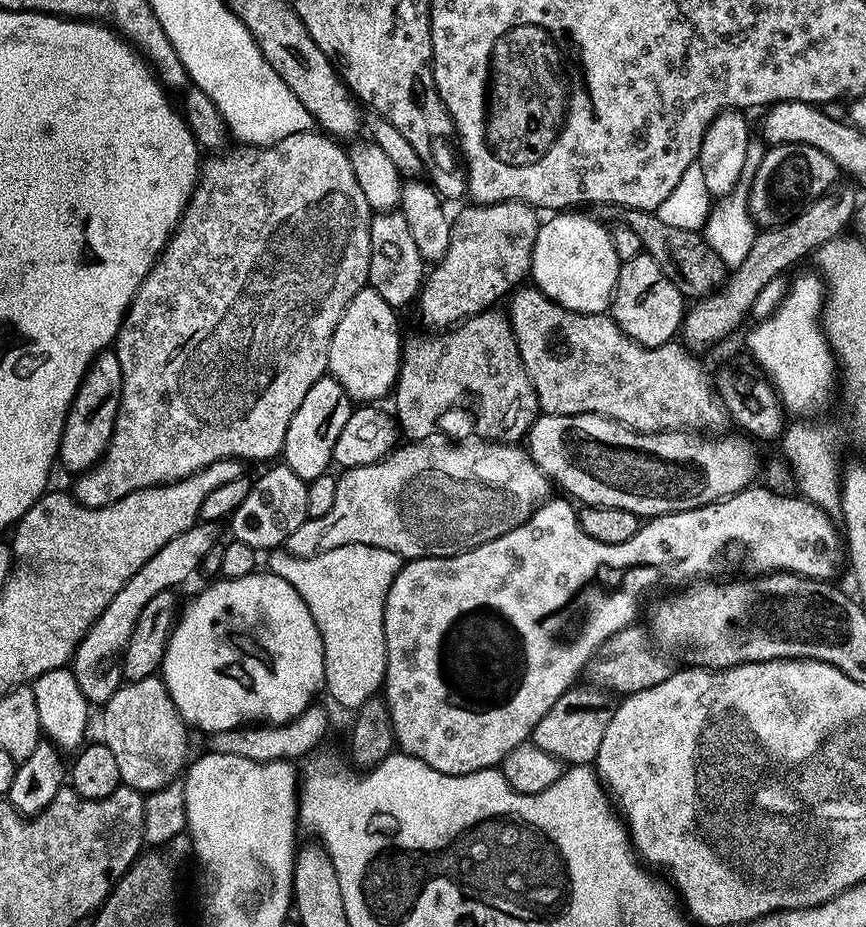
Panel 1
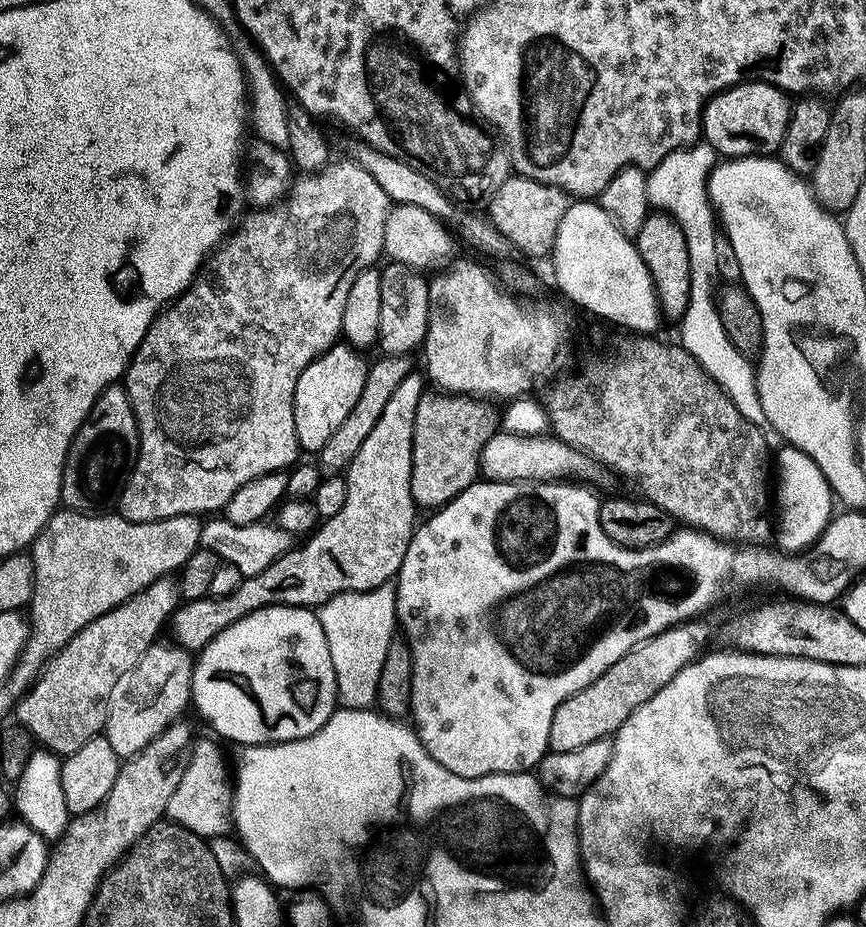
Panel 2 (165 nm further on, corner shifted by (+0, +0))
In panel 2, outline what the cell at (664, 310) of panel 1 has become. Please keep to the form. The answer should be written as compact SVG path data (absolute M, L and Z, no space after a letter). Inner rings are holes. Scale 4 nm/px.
M652 210L649 211L646 222L642 222L642 230L638 230L634 243L642 262L646 264L646 270L650 270L663 319L678 322L686 314L686 306L689 305L690 272L686 234L682 234L672 215L663 210Z

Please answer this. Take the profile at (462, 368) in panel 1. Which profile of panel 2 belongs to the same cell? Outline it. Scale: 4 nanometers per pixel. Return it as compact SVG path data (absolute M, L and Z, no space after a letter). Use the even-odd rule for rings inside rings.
M425 391L414 414L412 477L410 478L412 500L421 509L439 509L449 504L459 492L477 483L480 476L482 450L502 424L501 413L498 408L496 412L496 408L495 403L484 398Z

